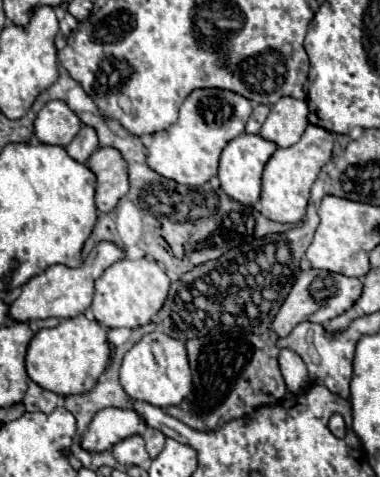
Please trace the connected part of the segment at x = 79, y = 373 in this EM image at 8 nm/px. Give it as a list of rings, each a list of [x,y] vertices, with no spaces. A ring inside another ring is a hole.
[[[83,314],[61,320],[57,328],[39,330],[27,348],[27,374],[29,378],[59,396],[79,396],[97,384],[97,378],[103,374],[109,362],[109,344],[107,332],[95,320],[87,320]]]

